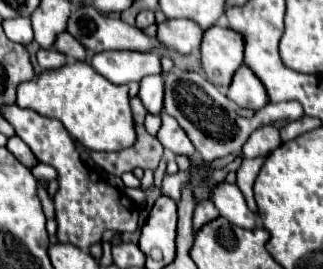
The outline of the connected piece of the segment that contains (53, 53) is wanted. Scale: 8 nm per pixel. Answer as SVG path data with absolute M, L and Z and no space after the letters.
M39 50L37 52L37 62L43 70L57 70L57 68L67 64L67 58L57 50Z

